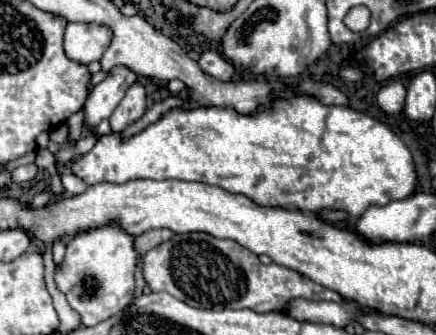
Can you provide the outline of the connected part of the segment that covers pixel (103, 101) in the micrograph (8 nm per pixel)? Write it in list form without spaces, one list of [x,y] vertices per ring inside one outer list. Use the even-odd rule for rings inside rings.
[[[114,67],[108,71],[106,79],[92,89],[92,93],[88,95],[86,105],[84,105],[86,123],[90,125],[92,131],[96,129],[96,125],[102,119],[108,119],[112,115],[112,109],[116,109],[116,105],[122,101],[128,87],[132,83],[136,83],[136,79],[138,79],[138,75],[132,69]]]

